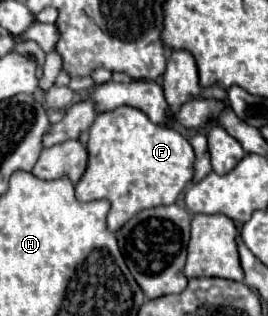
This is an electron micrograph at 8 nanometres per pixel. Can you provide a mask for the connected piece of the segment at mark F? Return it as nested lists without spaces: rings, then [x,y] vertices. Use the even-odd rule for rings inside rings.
[[[129,105],[99,113],[89,129],[89,165],[75,195],[79,201],[107,199],[111,203],[107,225],[111,231],[121,229],[133,215],[157,205],[171,205],[193,179],[195,153],[191,143],[167,125],[151,123],[141,109]]]

